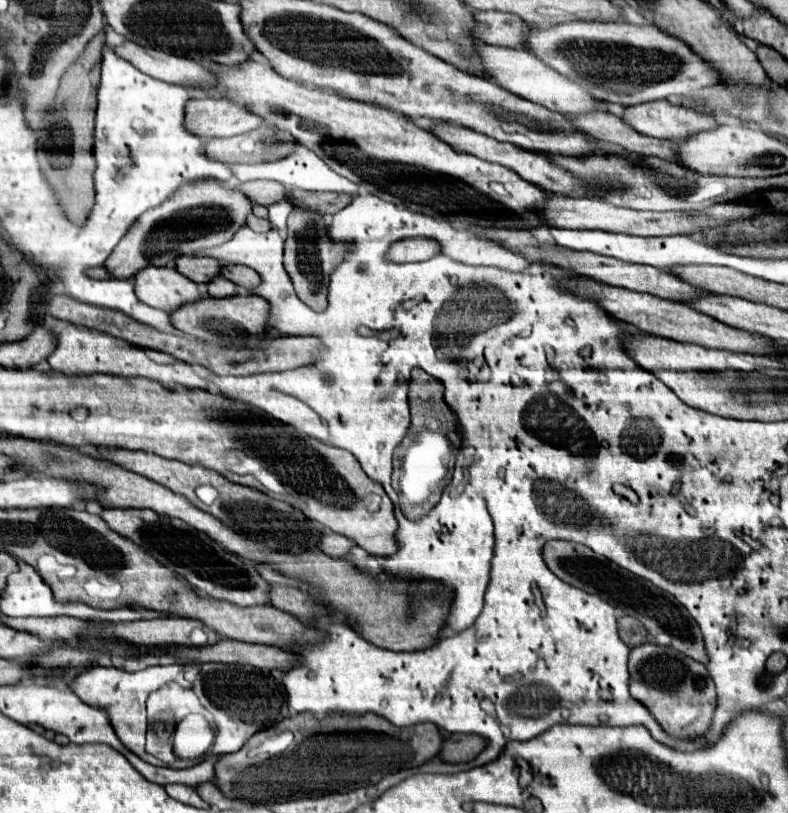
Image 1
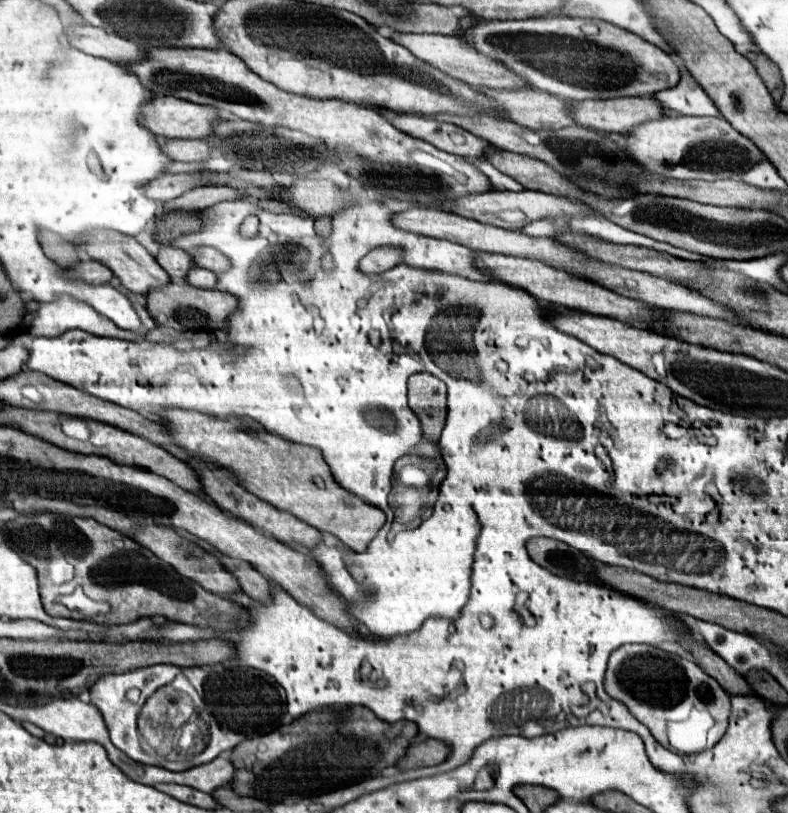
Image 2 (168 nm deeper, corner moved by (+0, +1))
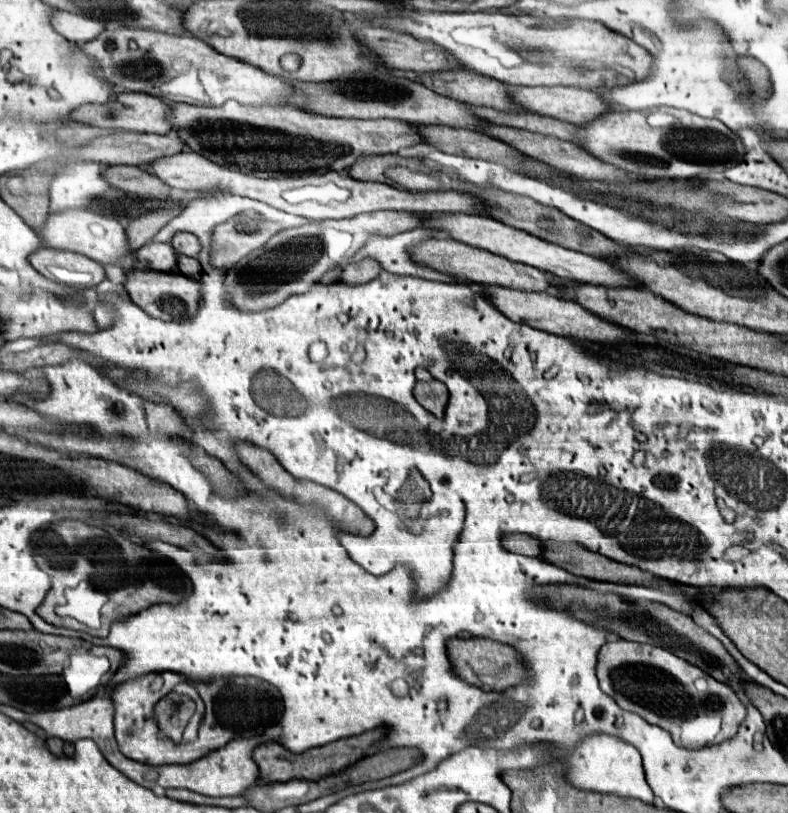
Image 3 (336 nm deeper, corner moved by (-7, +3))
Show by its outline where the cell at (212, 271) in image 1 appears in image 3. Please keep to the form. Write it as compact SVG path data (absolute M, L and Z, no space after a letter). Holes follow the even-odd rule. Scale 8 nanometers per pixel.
M149 243L137 251L137 261L141 267L157 269L157 271L175 271L177 269L177 253L169 243Z

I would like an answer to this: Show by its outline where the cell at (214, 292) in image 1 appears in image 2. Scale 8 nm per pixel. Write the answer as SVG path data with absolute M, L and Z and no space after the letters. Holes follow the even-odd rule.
M190 267L186 281L194 287L204 287L204 289L214 289L216 287L216 275L208 269L202 267Z

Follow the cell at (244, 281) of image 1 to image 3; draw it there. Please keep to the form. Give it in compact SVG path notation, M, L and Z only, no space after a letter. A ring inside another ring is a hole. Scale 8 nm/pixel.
M177 233L171 241L173 249L181 255L187 255L187 257L199 257L199 251L201 251L201 243L197 241L195 235L191 233Z

